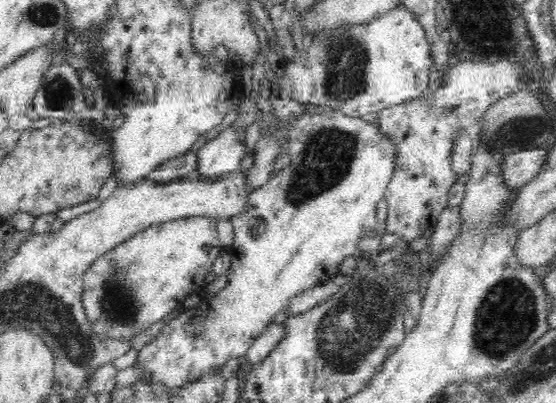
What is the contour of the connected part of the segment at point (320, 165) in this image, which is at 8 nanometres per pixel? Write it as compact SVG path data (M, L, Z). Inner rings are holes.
M330 111L323 114L308 114L301 119L292 133L292 140L288 144L288 152L290 152L291 162L288 166L277 170L274 176L265 186L255 190L255 194L251 197L246 212L232 221L235 240L230 246L230 269L227 271L227 286L218 294L208 299L208 305L202 308L187 309L182 316L178 316L167 324L158 333L155 333L153 339L146 343L146 346L139 351L137 364L144 366L144 379L153 383L160 383L171 387L182 385L186 382L194 380L200 376L207 368L211 366L222 366L226 360L230 358L240 358L244 356L246 351L254 344L257 337L264 332L267 326L273 322L274 316L285 311L289 304L289 299L306 289L312 289L314 286L333 279L338 273L338 264L347 256L352 256L357 247L357 240L366 236L378 228L380 221L377 219L378 204L385 199L388 188L392 183L392 176L396 172L396 162L400 158L400 149L398 149L398 141L396 135L387 133L382 126L376 121L368 122L358 118L349 118L341 113Z

